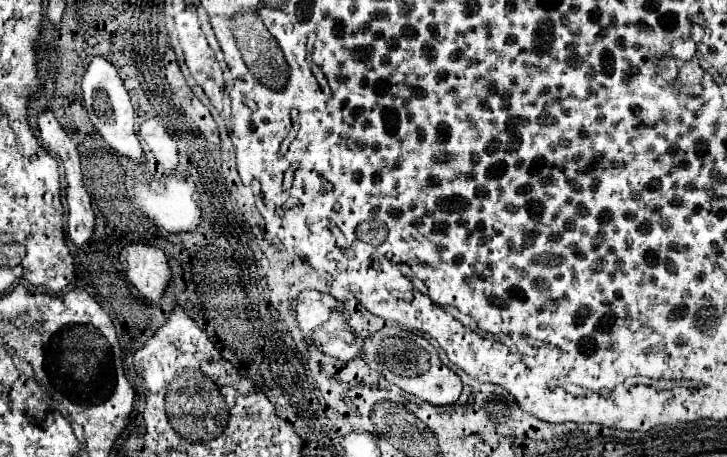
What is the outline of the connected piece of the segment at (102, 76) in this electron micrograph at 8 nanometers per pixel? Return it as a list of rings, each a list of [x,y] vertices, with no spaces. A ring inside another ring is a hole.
[[[94,58],[90,68],[86,70],[84,78],[82,78],[82,92],[84,92],[84,104],[86,104],[86,110],[88,114],[94,118],[96,122],[96,130],[100,132],[102,138],[110,140],[110,148],[112,152],[116,154],[122,154],[130,160],[134,160],[134,164],[142,166],[144,164],[144,150],[142,150],[142,144],[136,136],[136,128],[134,128],[134,110],[132,110],[132,102],[130,102],[130,96],[116,72],[116,68],[104,60],[104,58]]]

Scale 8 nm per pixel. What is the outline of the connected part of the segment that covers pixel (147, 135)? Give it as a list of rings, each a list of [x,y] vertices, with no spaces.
[[[154,118],[146,120],[140,128],[140,136],[164,170],[172,172],[178,166],[178,146],[174,144],[174,140],[168,136],[168,132],[158,120]]]

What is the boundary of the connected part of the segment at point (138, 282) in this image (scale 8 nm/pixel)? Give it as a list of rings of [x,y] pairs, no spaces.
[[[130,244],[120,252],[120,262],[128,280],[140,290],[144,298],[152,302],[158,302],[172,284],[168,260],[156,246]]]

